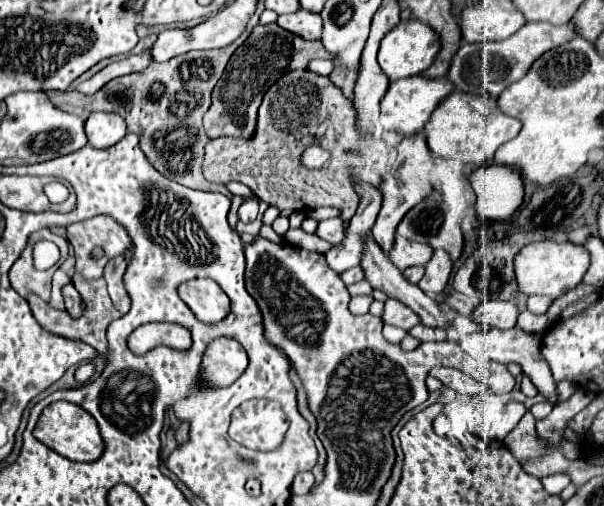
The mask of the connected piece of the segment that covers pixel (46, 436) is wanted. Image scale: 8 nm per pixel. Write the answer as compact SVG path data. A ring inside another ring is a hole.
M52 402L50 406L46 406L38 418L38 424L34 428L34 438L38 438L40 442L44 442L48 448L52 448L54 452L66 456L68 460L78 460L78 462L92 462L96 460L102 450L102 438L98 432L98 424L96 420L82 408L78 408L76 404L70 402Z

